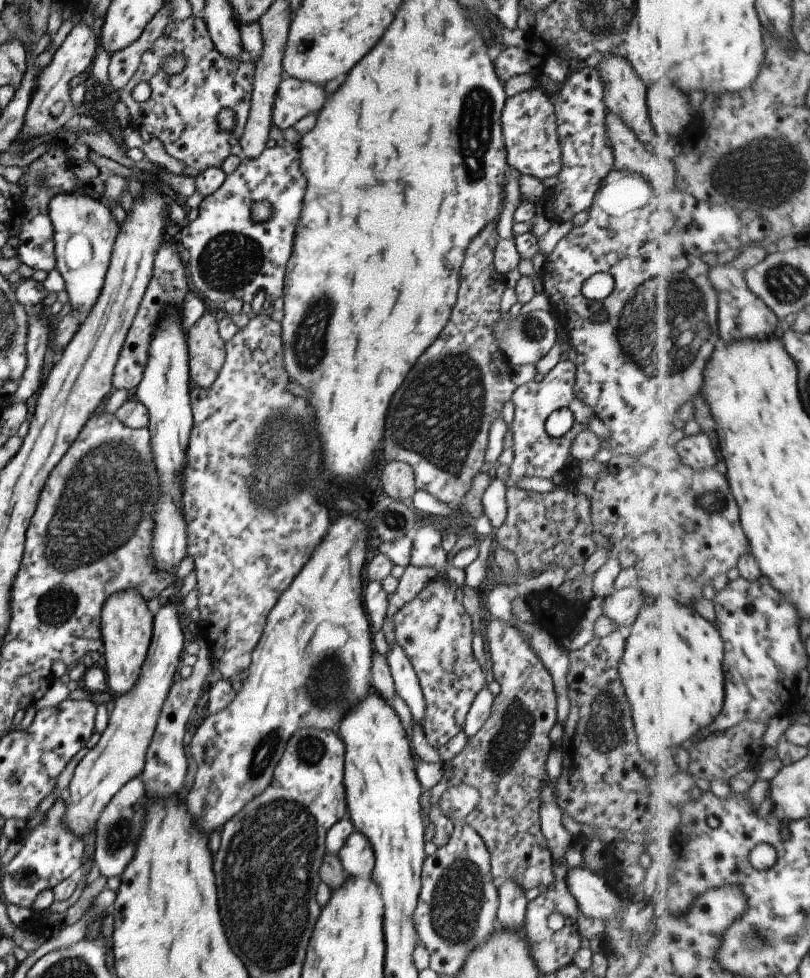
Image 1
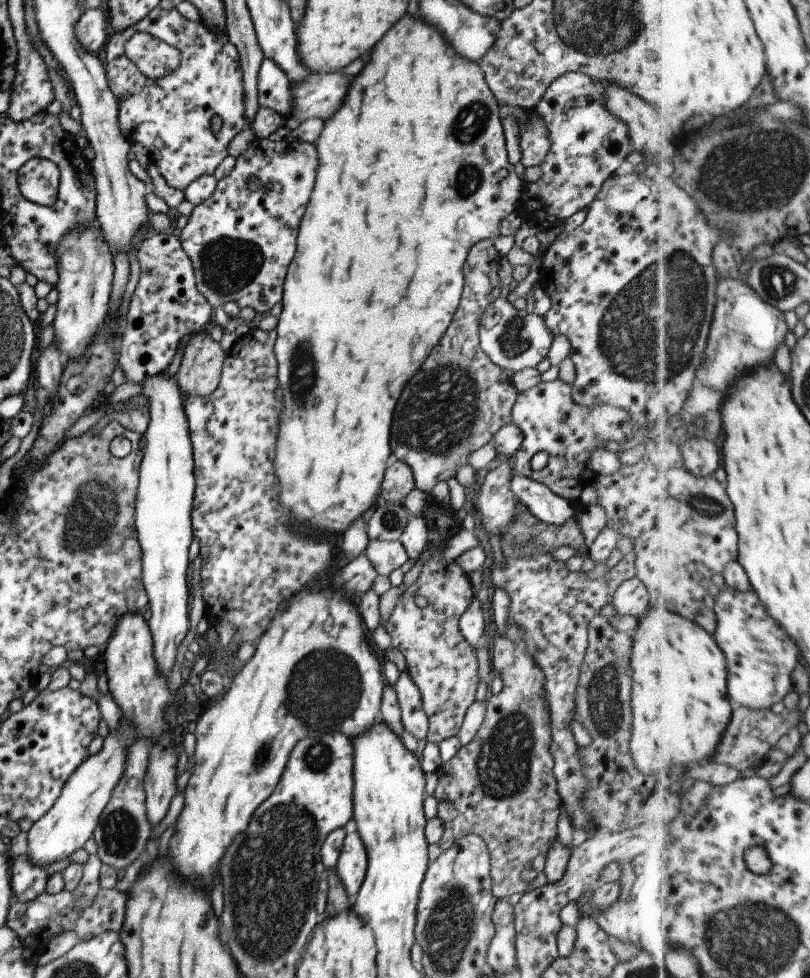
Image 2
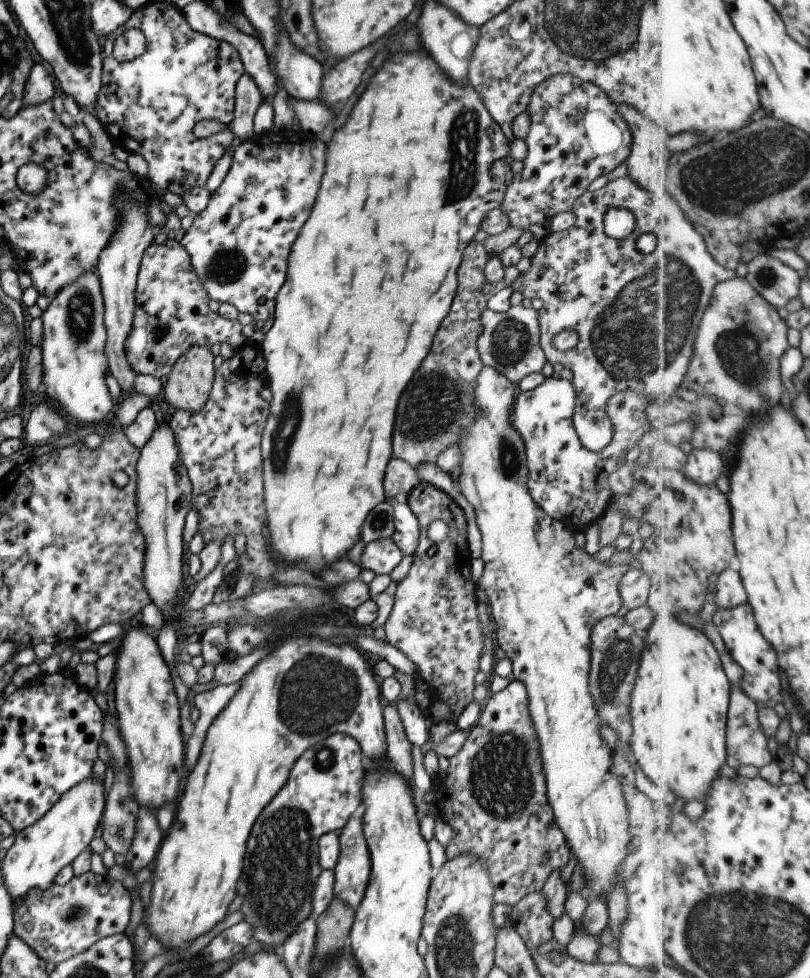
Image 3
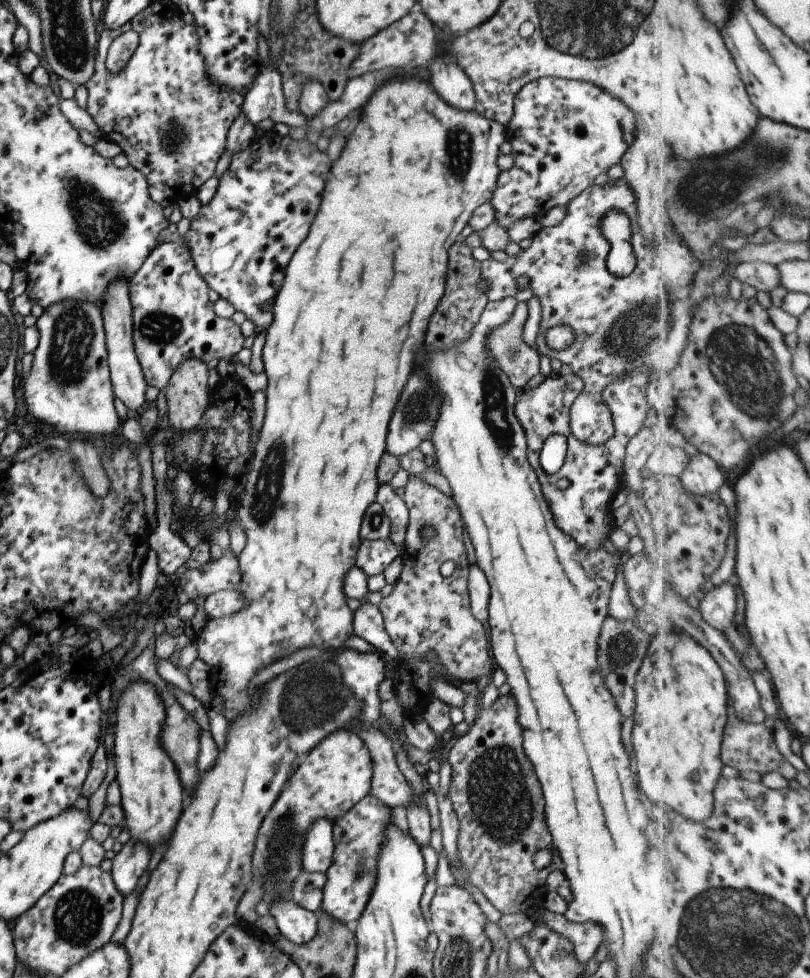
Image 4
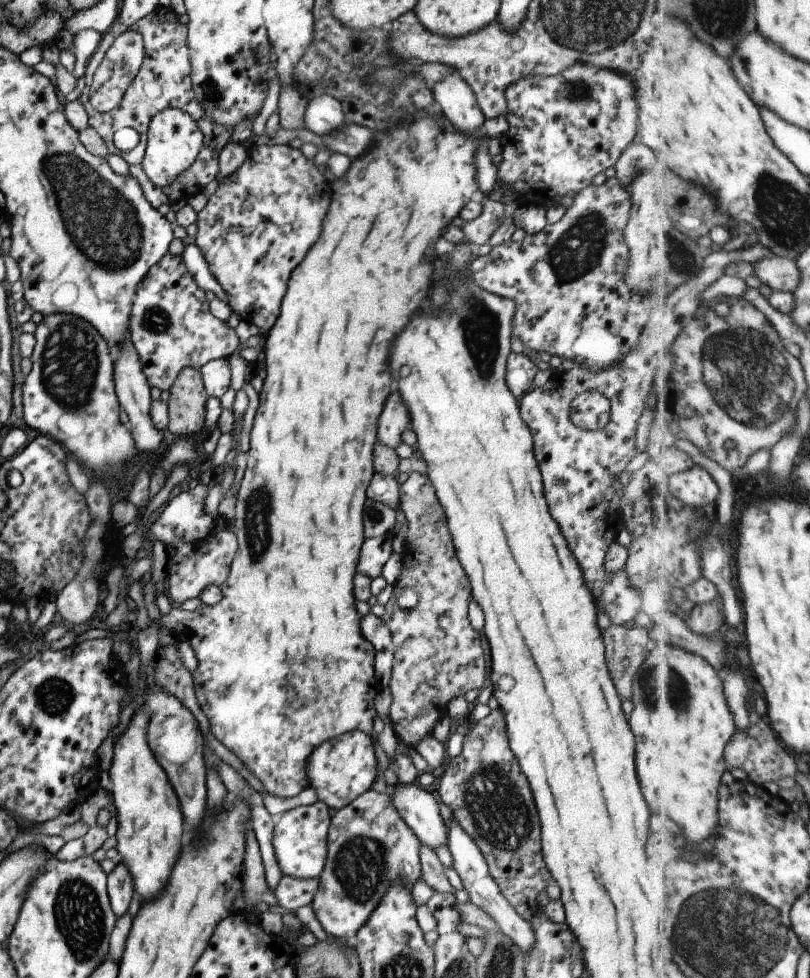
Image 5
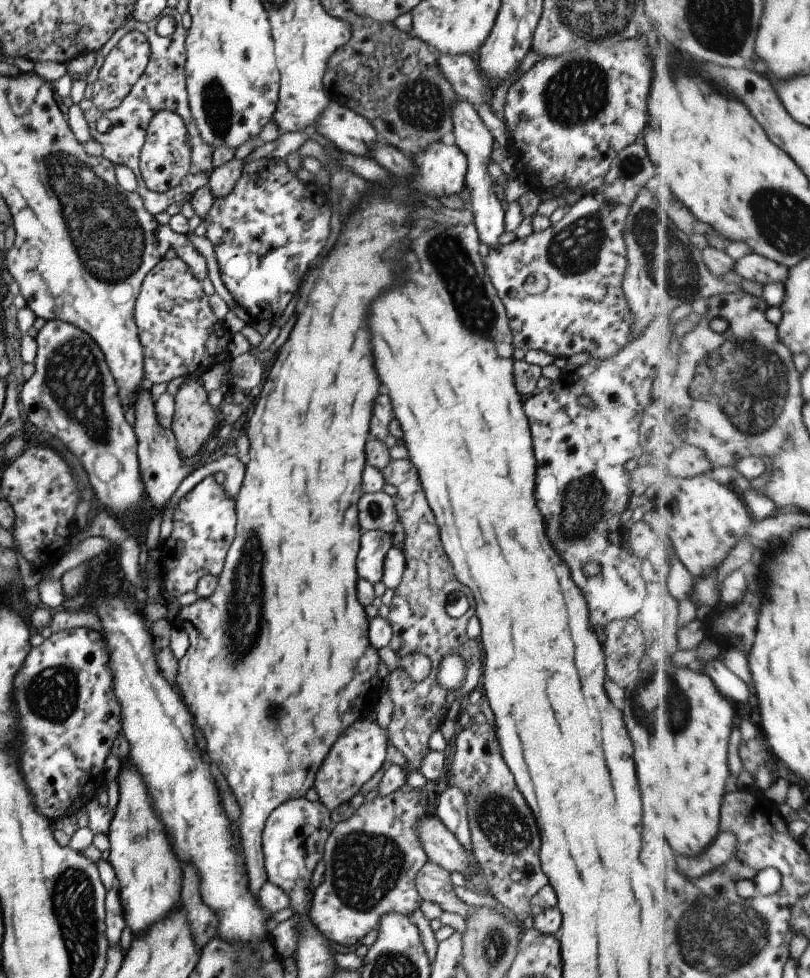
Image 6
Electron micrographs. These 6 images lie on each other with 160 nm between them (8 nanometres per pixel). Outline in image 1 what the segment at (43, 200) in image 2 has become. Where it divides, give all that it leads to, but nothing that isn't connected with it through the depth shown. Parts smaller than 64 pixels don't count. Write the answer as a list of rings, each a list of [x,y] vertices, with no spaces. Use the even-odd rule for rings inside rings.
[[[77,192],[56,193],[49,198],[47,206],[49,221],[53,226],[54,268],[64,282],[63,290],[67,292],[71,310],[89,314],[103,286],[118,224],[100,198],[89,198]]]

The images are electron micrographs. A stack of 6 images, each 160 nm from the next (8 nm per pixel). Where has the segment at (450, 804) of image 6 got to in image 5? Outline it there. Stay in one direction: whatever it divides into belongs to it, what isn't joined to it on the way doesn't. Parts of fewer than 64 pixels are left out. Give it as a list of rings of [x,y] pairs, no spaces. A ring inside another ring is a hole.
[[[452,817],[451,825],[446,838],[446,845],[452,858],[452,868],[458,874],[462,882],[462,888],[467,892],[467,896],[471,903],[477,908],[485,911],[497,926],[497,930],[503,933],[511,942],[518,946],[523,953],[523,956],[532,950],[534,943],[534,934],[530,921],[523,920],[517,912],[515,912],[508,900],[503,898],[499,892],[496,882],[488,873],[486,859],[483,858],[481,851],[477,845],[471,840],[471,837],[457,824],[457,821]]]

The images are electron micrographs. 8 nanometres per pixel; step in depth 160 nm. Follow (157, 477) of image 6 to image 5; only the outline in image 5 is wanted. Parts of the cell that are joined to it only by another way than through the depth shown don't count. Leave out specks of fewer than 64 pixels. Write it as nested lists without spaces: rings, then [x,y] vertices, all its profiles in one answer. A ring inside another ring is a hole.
[[[125,335],[118,344],[118,350],[113,350],[113,382],[114,393],[117,397],[121,410],[125,411],[129,421],[129,432],[131,433],[137,453],[153,452],[162,442],[162,432],[158,431],[151,422],[148,410],[150,407],[149,390],[151,387],[140,367],[138,354],[133,348],[130,336]]]

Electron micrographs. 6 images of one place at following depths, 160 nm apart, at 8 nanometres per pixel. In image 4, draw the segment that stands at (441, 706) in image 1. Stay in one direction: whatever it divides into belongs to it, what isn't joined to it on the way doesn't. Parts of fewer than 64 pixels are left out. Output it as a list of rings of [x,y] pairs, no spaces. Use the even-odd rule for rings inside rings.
[[[408,476],[405,486],[398,492],[399,497],[403,500],[408,511],[407,529],[405,530],[405,540],[403,548],[403,568],[393,590],[388,596],[381,599],[379,606],[376,608],[381,614],[385,633],[393,648],[397,652],[396,664],[397,675],[393,681],[393,692],[395,700],[401,704],[405,717],[422,713],[431,699],[431,689],[429,681],[431,678],[440,676],[443,682],[452,684],[453,680],[464,682],[477,682],[479,678],[487,676],[491,670],[491,660],[487,654],[487,640],[485,640],[485,630],[483,624],[473,618],[469,610],[469,600],[467,594],[467,554],[461,544],[461,518],[457,512],[457,506],[453,504],[451,498],[443,496],[437,488],[428,486],[417,476]],[[425,526],[431,526],[435,530],[435,536],[431,540],[421,540],[421,530]],[[451,560],[455,569],[451,576],[443,578],[439,573],[439,566],[443,562]],[[428,650],[434,651],[436,663],[428,662],[421,654]],[[405,656],[405,657],[404,657]],[[437,665],[442,665],[443,671],[438,670]]]

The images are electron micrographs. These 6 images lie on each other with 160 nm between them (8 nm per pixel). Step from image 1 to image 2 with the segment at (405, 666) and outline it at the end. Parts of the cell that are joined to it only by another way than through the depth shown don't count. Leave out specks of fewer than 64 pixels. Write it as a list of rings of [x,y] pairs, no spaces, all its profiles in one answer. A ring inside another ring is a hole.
[[[407,670],[397,675],[393,686],[400,708],[401,727],[420,742],[425,741],[428,722],[421,706],[420,692]]]

